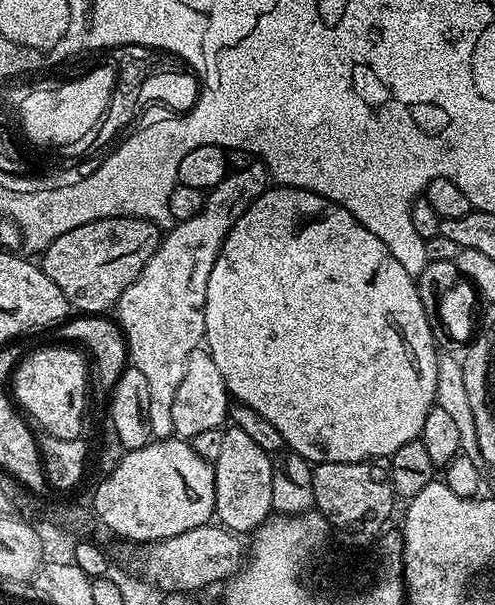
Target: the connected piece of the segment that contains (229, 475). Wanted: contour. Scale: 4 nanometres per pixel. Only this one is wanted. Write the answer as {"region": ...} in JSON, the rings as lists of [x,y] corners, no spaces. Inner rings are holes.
{"region":[[[228,425],[223,430],[221,440],[221,452],[214,462],[215,468],[215,512],[214,517],[218,525],[234,532],[236,535],[250,535],[259,529],[268,518],[272,517],[273,511],[273,468],[271,463],[272,455],[267,454],[263,449],[248,436],[241,432],[241,428]]]}

